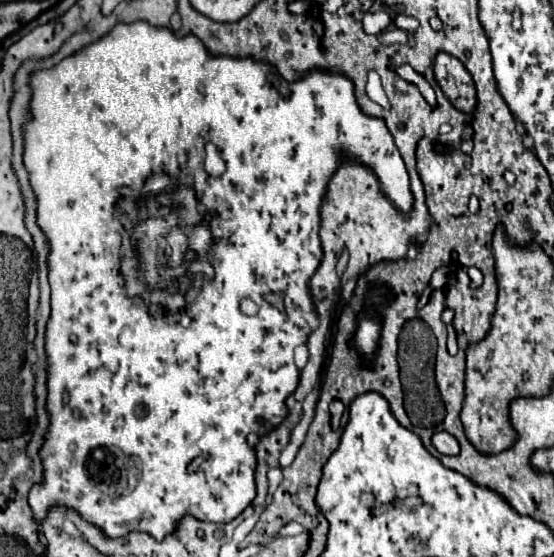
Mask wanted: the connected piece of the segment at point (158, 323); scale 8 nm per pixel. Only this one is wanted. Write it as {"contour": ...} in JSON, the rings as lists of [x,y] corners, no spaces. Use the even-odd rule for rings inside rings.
{"contour":[[[133,22],[131,26],[117,24],[99,42],[93,42],[91,46],[83,48],[75,56],[65,58],[55,68],[39,70],[31,74],[31,86],[33,86],[33,100],[31,100],[33,120],[25,124],[23,162],[31,174],[31,186],[37,196],[37,224],[47,234],[49,244],[51,244],[51,252],[49,252],[51,318],[47,322],[47,340],[45,340],[45,350],[49,358],[47,408],[51,414],[51,428],[47,434],[45,448],[41,452],[43,466],[45,466],[45,476],[43,476],[45,480],[43,484],[37,484],[31,488],[29,506],[35,510],[35,518],[41,518],[41,516],[45,518],[49,506],[65,504],[69,508],[75,508],[87,522],[103,528],[103,532],[109,538],[127,536],[129,532],[139,530],[139,532],[153,534],[157,540],[163,540],[169,532],[173,532],[177,520],[185,514],[193,514],[195,518],[203,518],[203,520],[219,522],[219,524],[231,522],[255,498],[255,450],[247,438],[249,434],[263,434],[263,430],[267,430],[271,422],[283,422],[283,418],[287,416],[287,406],[283,406],[283,398],[287,398],[291,390],[295,390],[295,386],[299,384],[299,370],[293,362],[293,350],[299,344],[305,344],[307,334],[311,334],[311,328],[305,320],[305,312],[313,312],[315,308],[311,306],[307,282],[311,274],[315,272],[315,266],[319,266],[319,258],[323,256],[319,254],[319,198],[323,198],[323,186],[327,186],[327,178],[331,178],[331,170],[335,170],[335,162],[339,162],[339,154],[343,154],[343,150],[351,150],[355,158],[363,158],[363,162],[367,162],[367,166],[371,166],[371,170],[379,174],[379,182],[383,182],[383,192],[395,202],[395,206],[399,206],[399,210],[403,212],[411,210],[413,198],[409,190],[407,170],[391,138],[391,132],[387,130],[381,118],[365,116],[359,110],[355,102],[355,94],[353,94],[353,82],[349,78],[343,78],[341,74],[307,74],[307,78],[289,84],[289,82],[283,82],[273,72],[273,68],[265,66],[263,62],[255,62],[253,58],[211,58],[211,54],[203,50],[203,42],[199,42],[199,38],[191,38],[191,36],[175,38],[171,30],[155,30],[155,26],[147,26],[147,22]],[[207,142],[217,146],[227,166],[225,172],[217,176],[215,180],[211,180],[211,176],[207,176],[203,170],[203,150]],[[174,182],[173,188],[179,188],[179,186],[180,188],[175,195],[175,202],[173,199],[170,207],[179,210],[180,227],[184,229],[186,236],[190,237],[191,245],[197,245],[197,251],[200,253],[196,262],[185,262],[185,274],[175,279],[181,287],[181,294],[170,294],[166,289],[156,291],[146,289],[144,277],[137,268],[137,260],[134,256],[135,246],[132,243],[133,222],[138,217],[133,197],[155,197],[161,194],[167,185]],[[119,196],[123,200],[120,208],[128,213],[128,219],[131,221],[127,222],[126,234],[121,220],[115,216],[115,206],[119,204]],[[207,212],[213,218],[213,236],[207,235],[206,218],[209,218]],[[141,297],[146,302],[151,300],[151,306],[155,308],[151,310],[151,306],[147,306]],[[243,298],[255,300],[259,304],[259,314],[255,316],[241,314],[239,302]],[[165,307],[173,307],[173,310],[178,310],[181,314],[181,322],[179,322],[179,312],[169,312],[165,310]],[[257,418],[263,418],[265,424],[259,424]],[[109,446],[117,446],[125,454],[137,452],[137,456],[141,458],[141,480],[135,486],[135,490],[127,496],[117,496],[117,498],[107,496],[89,480],[87,458],[91,450],[109,448]]]}

